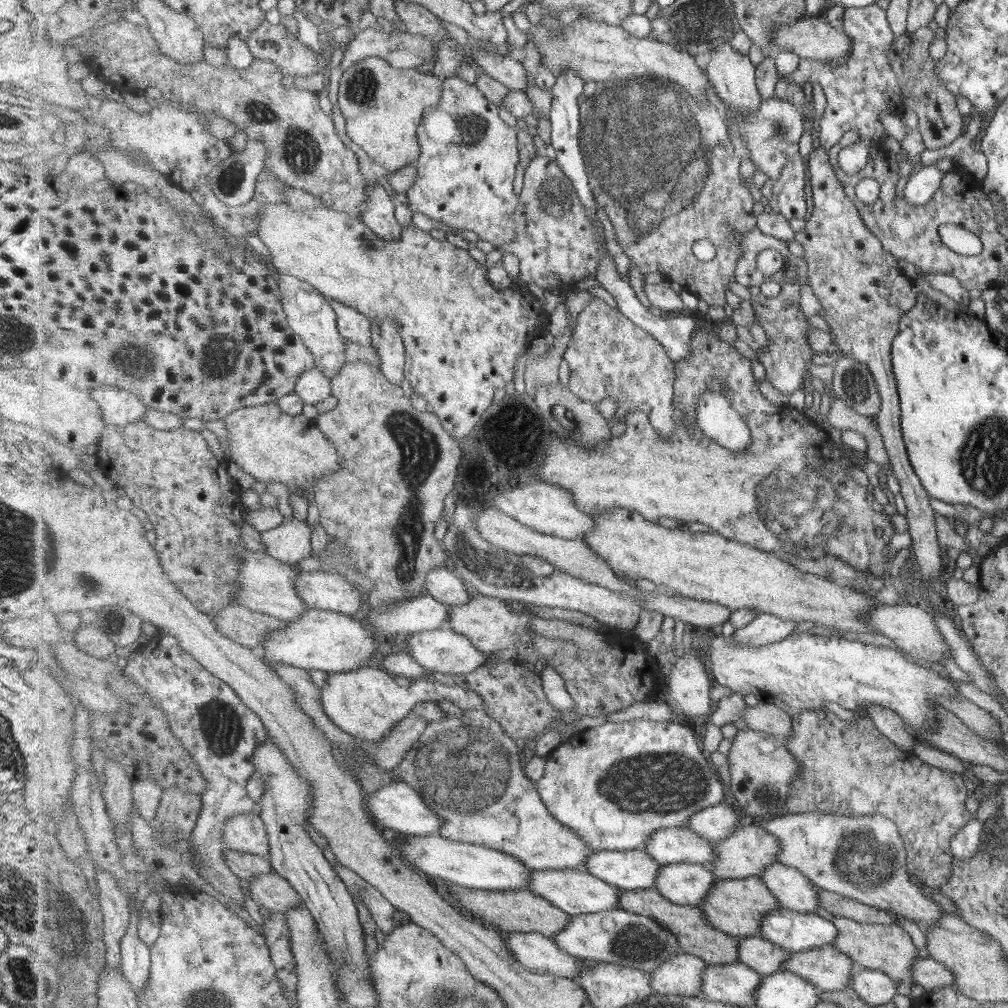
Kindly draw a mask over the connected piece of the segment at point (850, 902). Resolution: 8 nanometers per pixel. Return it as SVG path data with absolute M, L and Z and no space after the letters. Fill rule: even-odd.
M819 889L818 902L833 916L855 919L862 923L877 925L897 921L894 916L879 908L870 908L851 897L825 889Z

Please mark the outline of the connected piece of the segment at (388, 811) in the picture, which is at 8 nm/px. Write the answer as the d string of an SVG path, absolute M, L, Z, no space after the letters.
M393 781L381 787L371 795L367 795L366 808L369 810L375 824L389 828L397 836L430 835L440 832L445 823L445 818L440 816L422 795L417 787L405 781Z

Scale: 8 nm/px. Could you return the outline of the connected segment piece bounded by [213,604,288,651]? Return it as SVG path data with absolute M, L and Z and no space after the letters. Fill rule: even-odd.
M233 604L225 610L217 611L213 616L216 628L219 633L222 633L231 640L239 643L244 643L249 650L259 650L263 649L264 641L266 636L270 634L273 630L280 630L285 628L288 622L274 618L273 616L259 613L245 605Z

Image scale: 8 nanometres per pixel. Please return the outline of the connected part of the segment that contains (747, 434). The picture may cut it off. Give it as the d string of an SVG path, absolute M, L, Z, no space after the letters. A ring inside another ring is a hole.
M713 391L703 393L698 415L700 430L721 446L737 454L751 448L753 442L751 428L723 393Z

